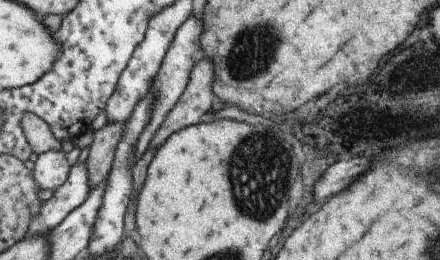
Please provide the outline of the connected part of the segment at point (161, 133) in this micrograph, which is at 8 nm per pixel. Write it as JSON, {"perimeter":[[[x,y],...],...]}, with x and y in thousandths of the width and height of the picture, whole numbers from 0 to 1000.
{"perimeter":[[[452,219],[432,269],[418,350],[398,388],[389,419],[384,419],[384,431],[373,446],[364,488],[348,512],[332,569],[334,577],[361,569],[380,538],[380,527],[386,527],[398,504],[434,485],[439,473],[452,473],[452,450],[475,419],[480,381],[484,381],[484,358],[480,358],[480,342],[475,342],[475,319],[480,319],[480,250],[475,250],[470,227]]]}

